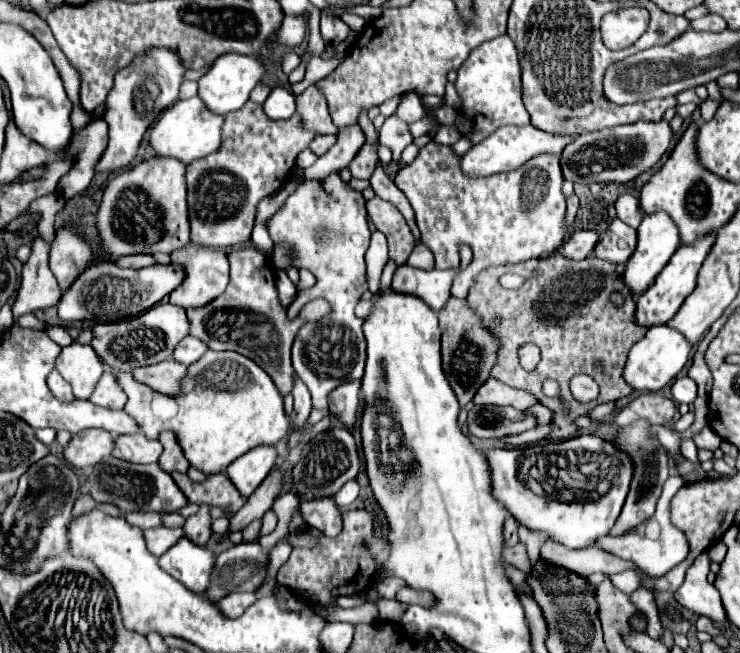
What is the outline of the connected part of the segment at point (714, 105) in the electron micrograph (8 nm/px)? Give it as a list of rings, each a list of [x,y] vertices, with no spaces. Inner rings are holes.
[[[706,98],[702,104],[700,104],[700,110],[702,110],[702,120],[710,120],[714,116],[714,112],[718,110],[720,102],[714,100],[714,98]]]

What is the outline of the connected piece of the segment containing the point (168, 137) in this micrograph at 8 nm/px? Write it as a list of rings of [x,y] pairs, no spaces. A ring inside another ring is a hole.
[[[194,96],[190,100],[178,100],[170,108],[166,108],[166,112],[162,112],[162,116],[152,126],[150,146],[160,156],[178,158],[184,164],[190,164],[192,160],[204,158],[204,156],[208,156],[220,148],[222,126],[224,126],[224,116],[210,112],[198,96]]]

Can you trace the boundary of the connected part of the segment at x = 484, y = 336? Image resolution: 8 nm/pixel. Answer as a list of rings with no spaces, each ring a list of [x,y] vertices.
[[[450,298],[446,308],[438,314],[440,330],[442,330],[442,368],[444,374],[454,386],[454,392],[458,396],[460,404],[468,404],[476,390],[490,378],[490,370],[498,360],[498,338],[490,332],[490,328],[482,322],[482,318],[476,314],[476,310],[468,304],[468,300]]]

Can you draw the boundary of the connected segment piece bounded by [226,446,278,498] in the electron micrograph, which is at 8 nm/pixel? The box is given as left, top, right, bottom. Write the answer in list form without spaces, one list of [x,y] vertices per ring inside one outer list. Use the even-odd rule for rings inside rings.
[[[256,446],[248,450],[242,458],[236,458],[228,468],[226,474],[234,480],[234,486],[242,492],[242,496],[250,496],[270,474],[278,458],[274,446]]]

